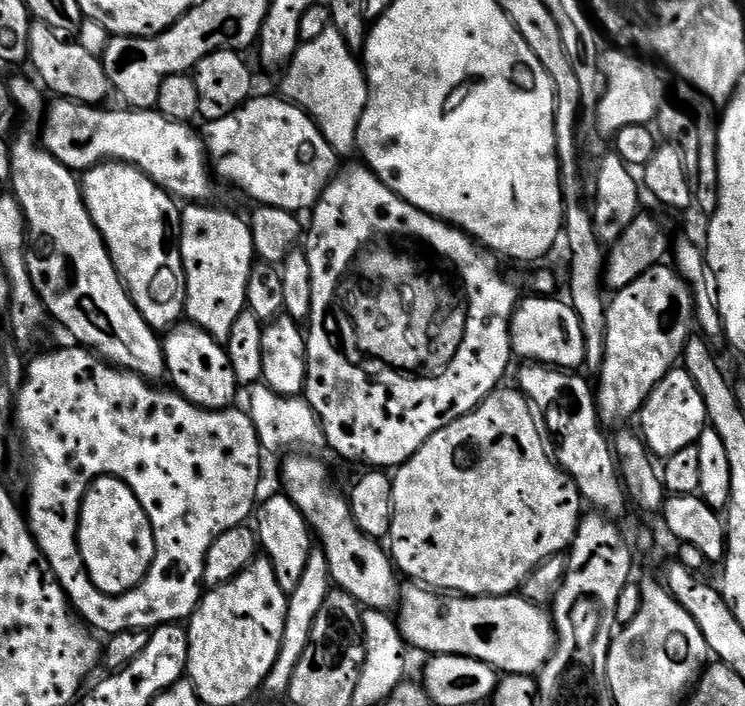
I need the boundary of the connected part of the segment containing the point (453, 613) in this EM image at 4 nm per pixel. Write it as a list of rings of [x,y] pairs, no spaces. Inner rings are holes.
[[[408,582],[400,589],[400,602],[398,605],[398,623],[400,633],[408,641],[413,649],[425,648],[428,654],[432,656],[465,656],[474,658],[489,664],[500,674],[538,674],[544,669],[545,662],[552,657],[554,651],[554,625],[551,615],[541,605],[531,604],[529,600],[524,599],[523,595],[513,594],[511,596],[461,596],[459,594],[441,594],[439,591],[423,587],[415,582]]]

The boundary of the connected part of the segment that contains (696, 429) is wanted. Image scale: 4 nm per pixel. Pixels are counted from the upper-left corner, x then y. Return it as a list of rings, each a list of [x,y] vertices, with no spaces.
[[[673,367],[672,371],[662,378],[662,382],[658,382],[658,386],[649,394],[648,401],[639,411],[639,420],[644,443],[648,445],[653,457],[673,456],[678,454],[678,450],[686,450],[686,446],[695,444],[699,440],[702,430],[708,424],[706,402],[702,402],[702,394],[694,378],[690,378],[684,367]]]

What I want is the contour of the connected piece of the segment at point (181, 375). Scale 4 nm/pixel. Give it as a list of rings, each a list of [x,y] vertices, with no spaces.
[[[181,322],[175,328],[167,329],[162,340],[164,346],[164,367],[171,387],[200,408],[230,408],[237,403],[238,385],[234,378],[234,366],[230,366],[225,345],[214,339],[197,324]]]

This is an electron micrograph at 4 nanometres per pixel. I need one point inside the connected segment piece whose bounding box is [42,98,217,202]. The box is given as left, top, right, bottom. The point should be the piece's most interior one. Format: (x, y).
(173, 155)

